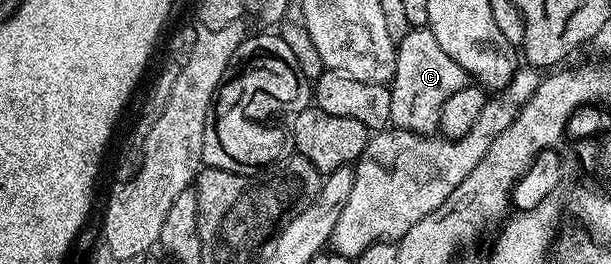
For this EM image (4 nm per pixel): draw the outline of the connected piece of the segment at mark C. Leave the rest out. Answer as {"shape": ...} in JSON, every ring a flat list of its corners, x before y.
{"shape":[[417,28,405,34,405,38,398,41,395,49,395,70,394,75,389,80,391,90,391,118,390,123,396,129,405,132,417,132,421,136,430,137,439,127,439,115,441,106,452,94,457,94,457,90,467,87,469,77,467,72,437,46,437,38,427,28]]}

